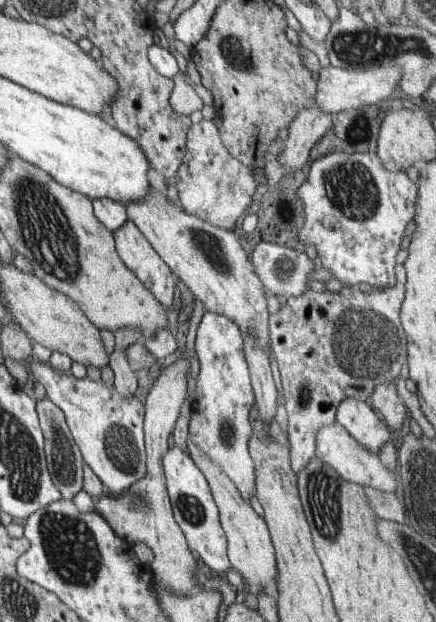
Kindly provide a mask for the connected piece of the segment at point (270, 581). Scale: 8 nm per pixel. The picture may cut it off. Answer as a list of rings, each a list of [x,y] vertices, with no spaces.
[[[190,439],[187,447],[191,459],[203,472],[209,482],[213,499],[219,510],[219,519],[227,536],[227,555],[231,562],[231,568],[240,572],[249,594],[255,596],[259,589],[275,593],[277,588],[277,570],[275,561],[275,549],[264,518],[254,511],[250,503],[245,501],[238,487],[232,479],[207,454],[199,449],[199,446]]]

